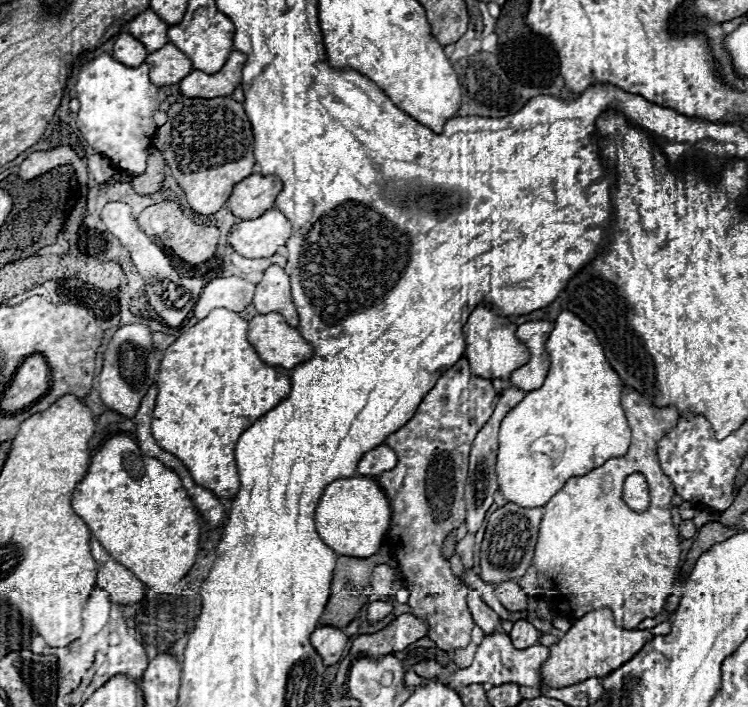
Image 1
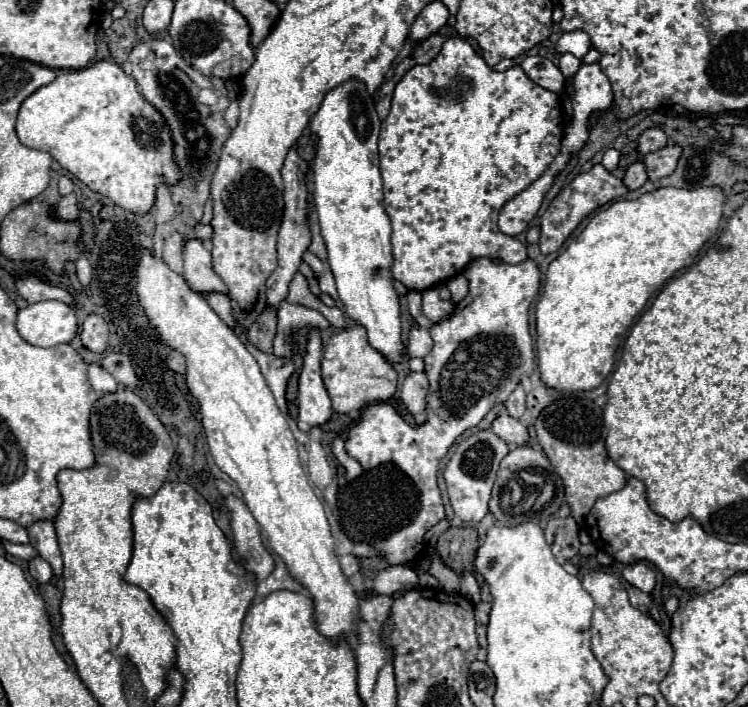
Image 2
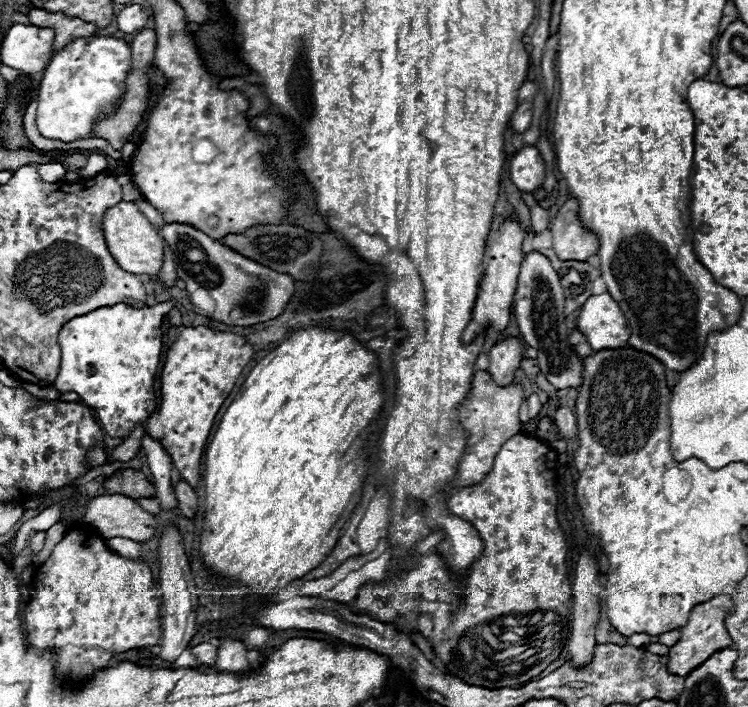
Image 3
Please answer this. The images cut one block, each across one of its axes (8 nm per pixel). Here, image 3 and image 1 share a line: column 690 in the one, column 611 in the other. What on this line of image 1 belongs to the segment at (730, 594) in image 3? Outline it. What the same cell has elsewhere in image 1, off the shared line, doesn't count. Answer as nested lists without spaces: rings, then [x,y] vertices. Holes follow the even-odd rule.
[[[608,608],[588,612],[586,616],[578,618],[554,646],[550,646],[550,658],[542,666],[542,690],[572,686],[588,680],[590,676],[606,676],[612,670],[620,668],[624,662],[628,662],[632,656],[636,656],[642,646],[652,638],[654,636],[648,630],[626,630],[618,626]]]

